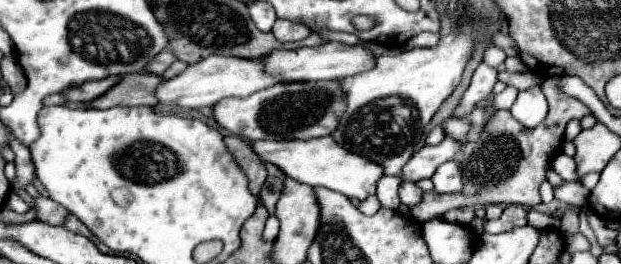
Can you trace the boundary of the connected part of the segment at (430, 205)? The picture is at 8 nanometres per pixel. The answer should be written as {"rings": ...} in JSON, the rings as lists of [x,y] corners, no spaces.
{"rings":[[[547,78],[543,84],[541,84],[543,92],[545,92],[545,98],[549,102],[549,114],[547,118],[535,126],[535,128],[525,128],[521,126],[509,110],[497,110],[491,120],[487,122],[487,126],[477,134],[477,138],[473,142],[469,142],[469,146],[463,146],[461,148],[461,160],[459,160],[459,166],[463,170],[463,178],[465,178],[465,188],[459,192],[459,194],[423,194],[423,200],[411,208],[411,216],[415,216],[417,220],[425,222],[429,218],[439,218],[443,216],[447,210],[453,210],[453,208],[465,208],[465,206],[487,206],[487,204],[521,204],[521,206],[537,206],[541,202],[541,196],[539,196],[539,184],[547,178],[545,172],[547,172],[547,166],[549,162],[561,152],[561,142],[563,142],[563,130],[565,130],[565,124],[571,120],[571,118],[577,118],[581,120],[583,116],[591,114],[589,108],[579,102],[577,98],[561,92],[559,88],[559,78]]]}

